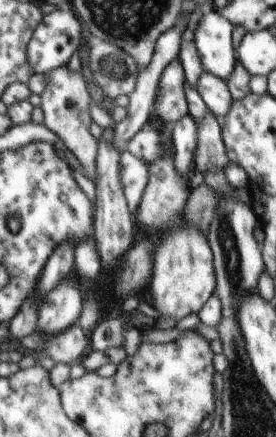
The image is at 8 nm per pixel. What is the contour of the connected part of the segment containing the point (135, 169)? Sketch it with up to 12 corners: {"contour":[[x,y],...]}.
{"contour":[[122,152],[120,180],[135,214],[148,184],[148,164]]}

